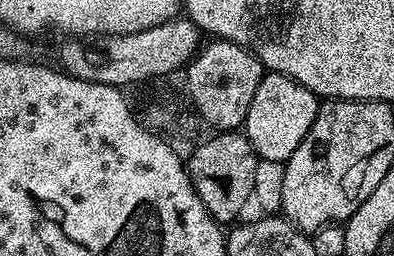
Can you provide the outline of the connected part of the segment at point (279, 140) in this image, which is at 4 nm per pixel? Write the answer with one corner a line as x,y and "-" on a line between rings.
276,71
264,74
263,80
257,85
257,93
253,93
245,124
247,140
253,145
260,160
286,164
293,149
305,141
305,133
309,133
317,117
320,102
320,96
314,95
309,88
293,81
288,75

